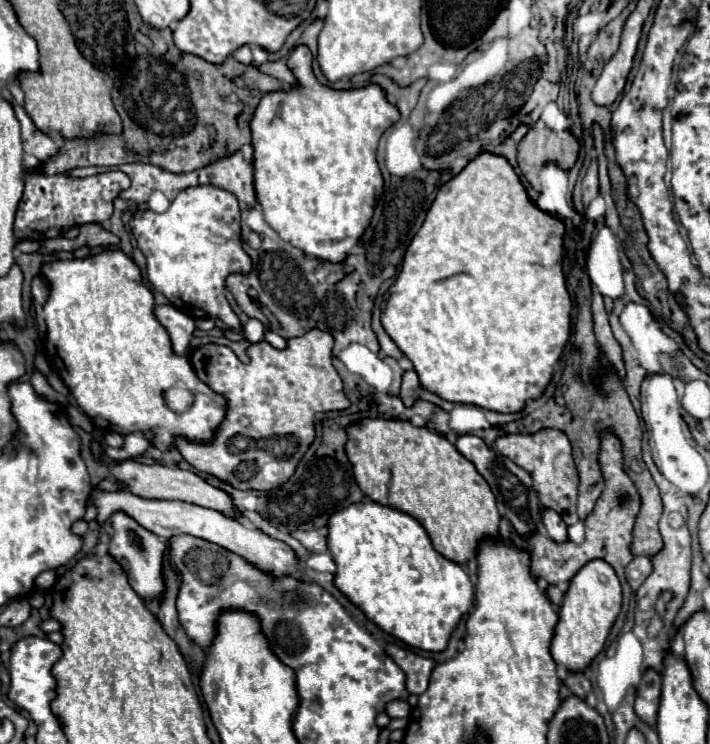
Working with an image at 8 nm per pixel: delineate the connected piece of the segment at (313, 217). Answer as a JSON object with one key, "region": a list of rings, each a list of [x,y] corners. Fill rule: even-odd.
{"region":[[[298,45],[288,57],[290,71],[298,77],[298,85],[290,91],[266,93],[250,121],[254,145],[254,189],[264,209],[264,221],[280,235],[282,241],[302,249],[306,255],[340,263],[358,243],[374,213],[376,193],[382,193],[384,179],[376,163],[376,147],[386,129],[398,119],[398,109],[388,103],[378,85],[364,89],[336,91],[316,81],[312,73],[312,53]]]}

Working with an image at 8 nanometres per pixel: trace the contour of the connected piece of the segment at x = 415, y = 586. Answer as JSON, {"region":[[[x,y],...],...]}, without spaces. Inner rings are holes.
{"region":[[[360,501],[334,513],[328,521],[328,553],[336,563],[336,589],[346,595],[348,601],[354,603],[376,627],[414,649],[430,653],[444,651],[452,629],[458,625],[462,615],[472,609],[474,587],[462,565],[442,557],[432,547],[424,527],[414,517],[398,509],[384,507],[374,501]]]}

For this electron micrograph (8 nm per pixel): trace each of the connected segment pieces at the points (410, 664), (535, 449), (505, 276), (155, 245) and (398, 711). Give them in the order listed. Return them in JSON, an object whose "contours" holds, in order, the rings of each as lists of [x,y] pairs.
{"contours":[[[[390,645],[390,647],[386,647],[386,651],[402,667],[402,671],[406,673],[406,687],[408,687],[408,691],[414,693],[414,695],[424,693],[426,687],[428,687],[430,673],[436,667],[436,661],[420,657],[414,651],[408,651],[404,647]]],[[[542,429],[534,435],[502,435],[496,439],[496,451],[532,475],[534,489],[544,509],[556,511],[566,525],[578,523],[578,515],[576,515],[578,471],[572,459],[570,441],[562,431]]],[[[480,153],[474,161],[466,165],[462,173],[458,173],[454,179],[450,179],[446,185],[440,187],[440,193],[436,195],[432,207],[426,213],[424,225],[418,229],[418,233],[414,235],[412,243],[406,249],[396,283],[386,291],[386,299],[384,299],[386,311],[382,311],[382,327],[386,329],[390,339],[398,345],[398,349],[412,361],[420,385],[426,391],[438,395],[444,401],[468,403],[498,413],[518,413],[524,409],[528,399],[538,399],[544,393],[546,385],[552,379],[554,365],[560,359],[564,345],[570,337],[572,299],[566,291],[566,281],[562,271],[562,237],[564,237],[564,223],[560,219],[554,219],[550,213],[540,211],[534,203],[530,203],[526,189],[522,187],[512,165],[500,155]]],[[[212,185],[188,187],[180,191],[166,213],[138,209],[130,227],[140,251],[146,255],[148,281],[158,291],[162,289],[162,295],[176,309],[194,319],[220,319],[230,329],[241,329],[239,317],[226,299],[225,281],[234,273],[248,275],[252,259],[242,247],[240,209],[232,193]]],[[[392,701],[392,703],[388,703],[386,713],[388,713],[388,717],[396,719],[396,717],[408,717],[410,715],[410,709],[412,707],[406,701]]]]}

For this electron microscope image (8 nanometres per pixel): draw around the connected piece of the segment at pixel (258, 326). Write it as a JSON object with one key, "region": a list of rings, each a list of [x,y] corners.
{"region":[[[250,319],[250,321],[242,327],[242,335],[244,335],[244,339],[250,341],[250,343],[264,341],[264,331],[266,331],[266,327],[264,327],[258,319]]]}

